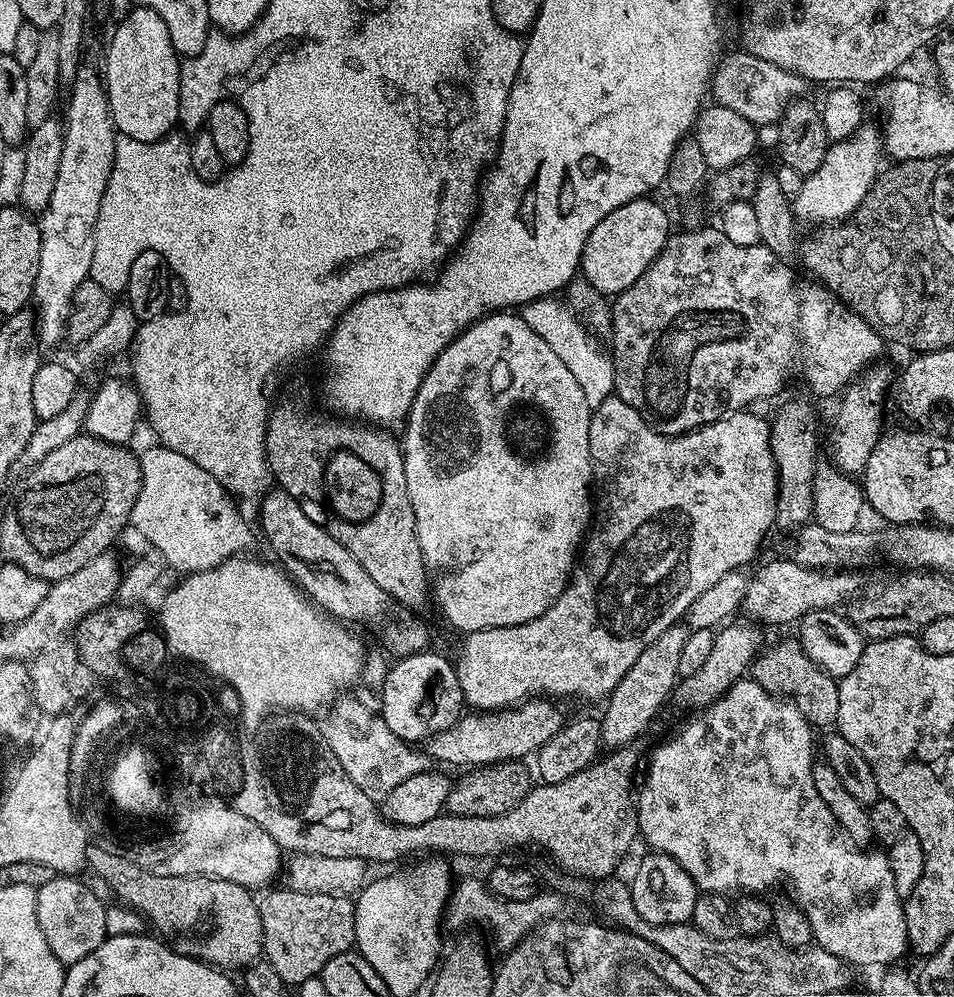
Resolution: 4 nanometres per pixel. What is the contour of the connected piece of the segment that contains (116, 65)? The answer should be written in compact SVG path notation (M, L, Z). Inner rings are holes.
M133 7L114 29L104 69L105 92L111 114L148 116L148 112L152 112L152 132L160 132L164 137L173 131L179 121L182 63L174 50L166 24L149 8ZM140 72L148 72L148 100L140 100L140 80L136 80Z

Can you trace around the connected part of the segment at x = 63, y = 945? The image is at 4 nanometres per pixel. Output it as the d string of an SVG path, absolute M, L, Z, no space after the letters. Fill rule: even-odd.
M57 874L52 881L36 888L38 926L42 926L42 935L46 937L50 950L54 950L54 958L58 958L58 962L65 966L82 962L86 954L94 954L94 950L98 950L98 946L102 946L102 942L109 937L105 902L76 879L80 878L72 874Z

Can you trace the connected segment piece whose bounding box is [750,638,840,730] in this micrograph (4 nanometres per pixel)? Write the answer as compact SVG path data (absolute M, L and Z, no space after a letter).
M799 639L780 640L773 648L767 648L753 660L750 679L758 682L758 686L762 686L762 690L766 690L771 696L791 700L794 706L798 706L802 718L806 718L806 722L811 724L813 729L831 729L838 718L839 683L809 658Z

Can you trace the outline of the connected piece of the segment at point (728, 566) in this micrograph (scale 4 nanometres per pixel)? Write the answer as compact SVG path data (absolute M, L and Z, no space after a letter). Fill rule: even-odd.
M610 395L602 403L592 408L590 418L590 458L592 459L592 483L594 485L594 511L586 539L578 553L578 559L568 578L568 584L560 597L538 618L522 622L519 626L502 626L490 630L467 633L454 655L454 667L458 674L458 686L462 686L464 703L469 709L480 712L499 712L505 708L515 708L525 700L533 698L557 698L573 696L576 700L607 701L608 695L622 682L622 674L638 662L638 654L687 613L690 602L698 598L708 587L714 586L718 578L727 572L747 569L748 563L760 552L760 543L768 531L772 532L776 519L777 475L776 464L772 460L769 440L769 421L755 416L752 410L741 410L725 414L712 424L703 424L693 432L683 432L681 436L664 436L656 432L634 410L626 406L618 395Z

